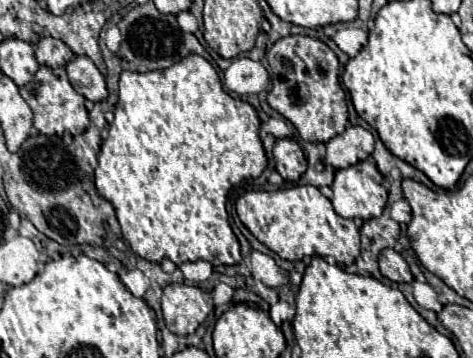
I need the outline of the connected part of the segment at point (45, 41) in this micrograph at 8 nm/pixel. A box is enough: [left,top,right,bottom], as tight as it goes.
[36,37,74,67]

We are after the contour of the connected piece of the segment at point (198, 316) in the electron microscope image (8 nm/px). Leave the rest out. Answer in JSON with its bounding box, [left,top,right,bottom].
[162,283,210,335]

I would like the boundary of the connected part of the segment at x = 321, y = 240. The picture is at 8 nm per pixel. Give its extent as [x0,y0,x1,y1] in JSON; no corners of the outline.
[236,185,360,265]

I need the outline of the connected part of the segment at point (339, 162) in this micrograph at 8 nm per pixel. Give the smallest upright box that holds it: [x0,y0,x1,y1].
[326,125,374,169]

